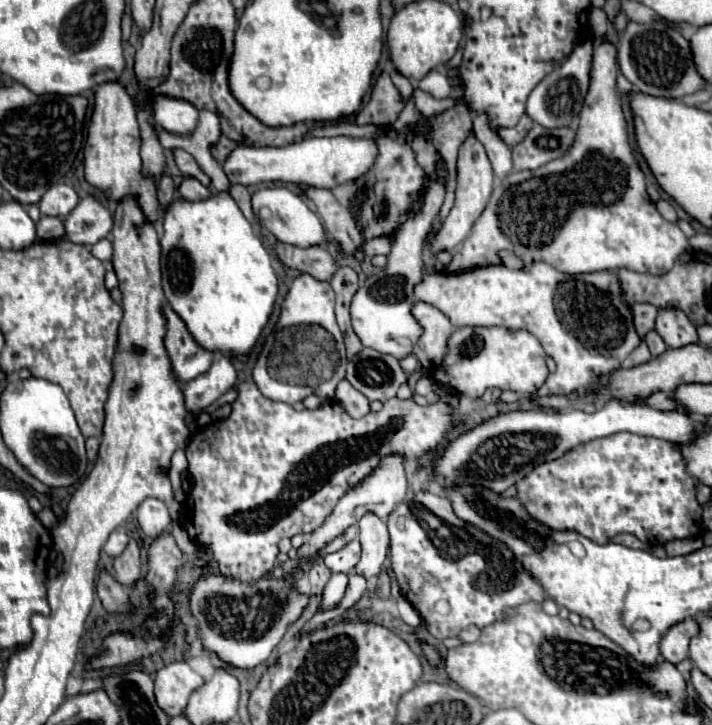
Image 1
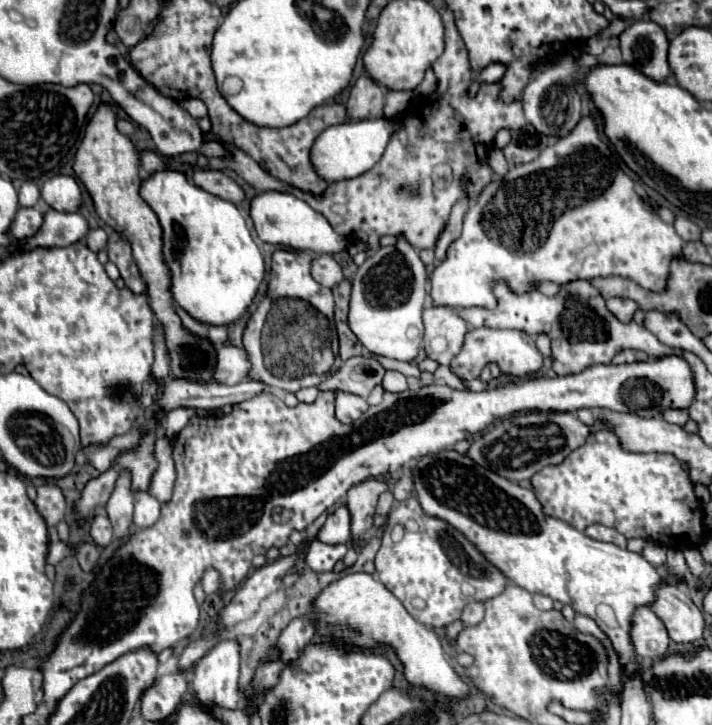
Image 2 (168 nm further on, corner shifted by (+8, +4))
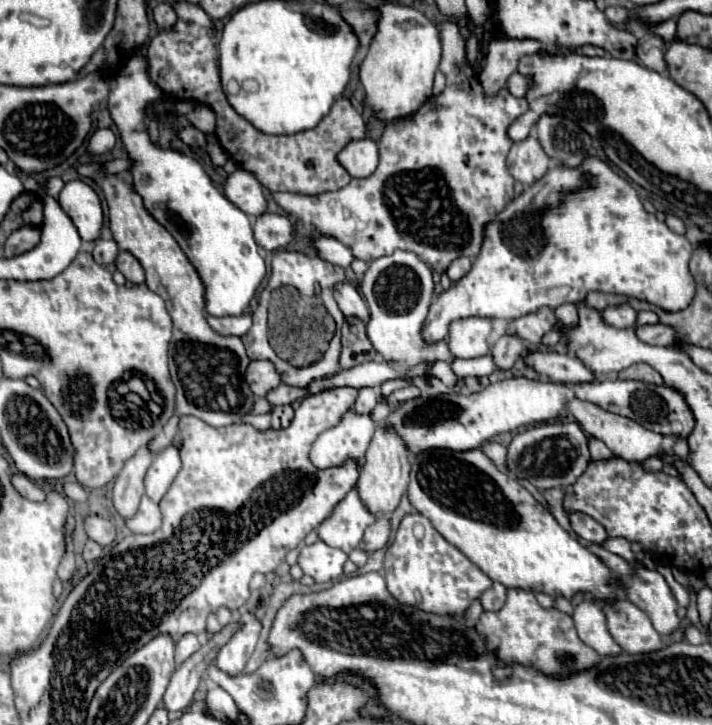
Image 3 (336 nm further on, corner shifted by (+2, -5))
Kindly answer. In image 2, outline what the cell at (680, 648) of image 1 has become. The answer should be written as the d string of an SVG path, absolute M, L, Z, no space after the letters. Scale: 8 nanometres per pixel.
M640 606L640 610L636 610L636 614L632 616L630 638L640 658L658 660L666 656L670 646L670 638L664 624L648 606Z

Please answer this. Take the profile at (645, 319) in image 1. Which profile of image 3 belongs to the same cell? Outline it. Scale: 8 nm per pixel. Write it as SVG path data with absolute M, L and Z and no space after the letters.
M628 303L618 305L618 307L606 307L602 311L602 317L612 327L634 327L636 325L636 311Z

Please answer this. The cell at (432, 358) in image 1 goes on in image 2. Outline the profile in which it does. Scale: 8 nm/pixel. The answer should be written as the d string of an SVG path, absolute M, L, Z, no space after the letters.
M428 306L424 310L424 350L428 358L450 366L450 360L462 350L464 336L470 330L454 308Z

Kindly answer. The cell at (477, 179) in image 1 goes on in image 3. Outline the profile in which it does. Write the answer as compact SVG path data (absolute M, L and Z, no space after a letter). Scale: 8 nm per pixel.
M458 257L458 259L454 259L454 261L450 263L450 267L446 269L450 281L458 281L458 279L470 269L470 265L472 265L470 257Z

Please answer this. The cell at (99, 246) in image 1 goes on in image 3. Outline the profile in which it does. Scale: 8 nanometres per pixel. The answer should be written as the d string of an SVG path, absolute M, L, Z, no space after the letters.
M98 239L96 245L94 245L92 255L94 255L94 261L96 261L96 263L108 265L108 263L112 263L112 261L116 259L116 255L118 255L118 245L116 245L114 239L108 239L108 241L106 241L106 239Z

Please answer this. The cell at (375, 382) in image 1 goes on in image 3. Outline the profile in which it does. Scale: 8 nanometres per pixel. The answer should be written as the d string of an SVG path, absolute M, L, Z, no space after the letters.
M362 387L362 389L358 389L358 399L354 403L354 411L370 413L376 403L378 403L378 397L376 397L374 389L372 387Z

